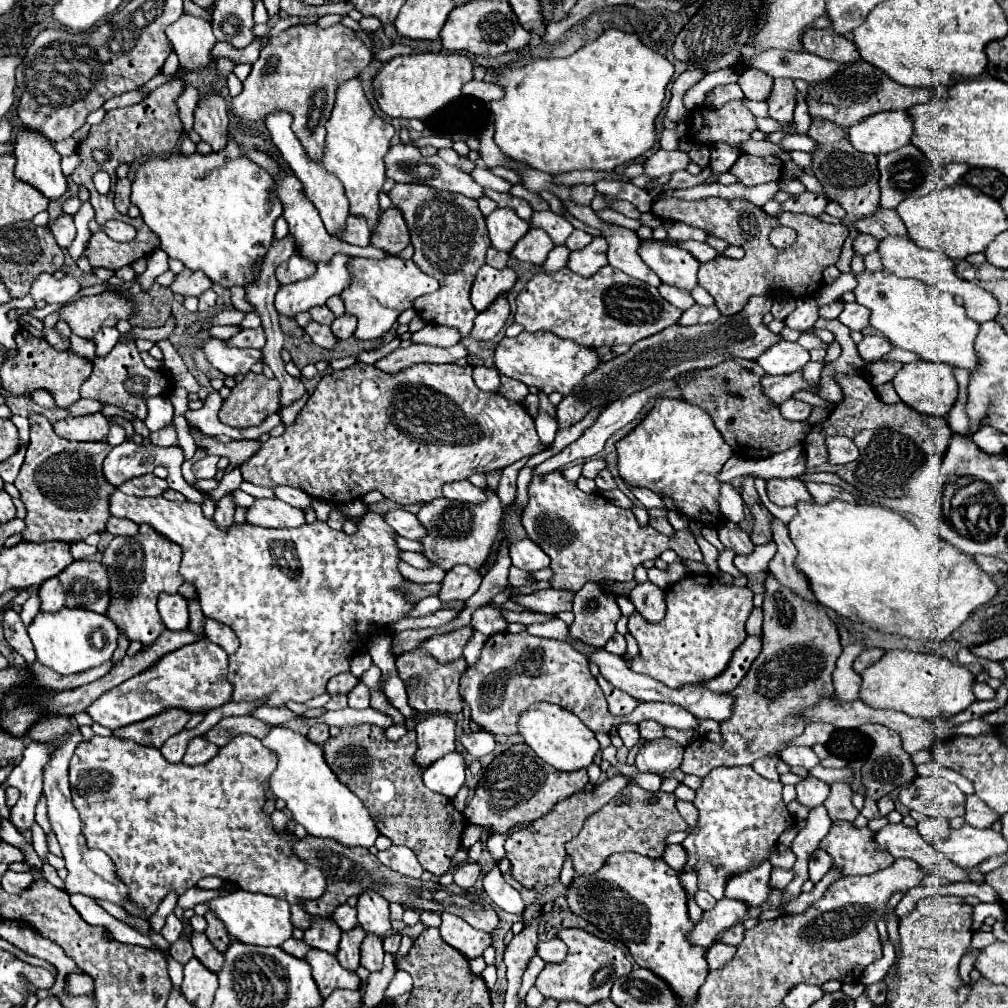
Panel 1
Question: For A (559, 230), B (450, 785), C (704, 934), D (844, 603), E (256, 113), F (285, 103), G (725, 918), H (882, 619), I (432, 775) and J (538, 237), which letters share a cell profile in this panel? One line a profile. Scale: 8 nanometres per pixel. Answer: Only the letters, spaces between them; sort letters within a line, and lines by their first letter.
A
B I
C G
D H
E F
J

